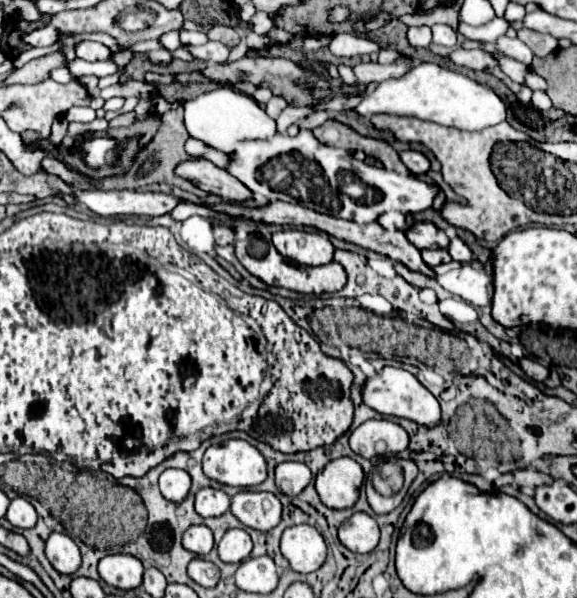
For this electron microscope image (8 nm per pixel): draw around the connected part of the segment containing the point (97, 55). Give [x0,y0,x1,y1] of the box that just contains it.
[76,41,112,61]

